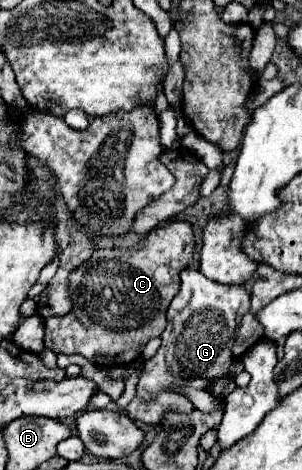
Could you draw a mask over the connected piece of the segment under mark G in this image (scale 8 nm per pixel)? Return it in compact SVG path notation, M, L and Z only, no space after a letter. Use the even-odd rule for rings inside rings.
M185 268L181 272L181 290L167 310L167 328L161 336L161 348L145 362L145 370L137 384L137 396L151 400L159 390L165 390L173 384L205 390L209 386L209 378L201 374L229 374L235 330L239 318L247 310L249 294L243 284L217 284L207 280L199 270Z

